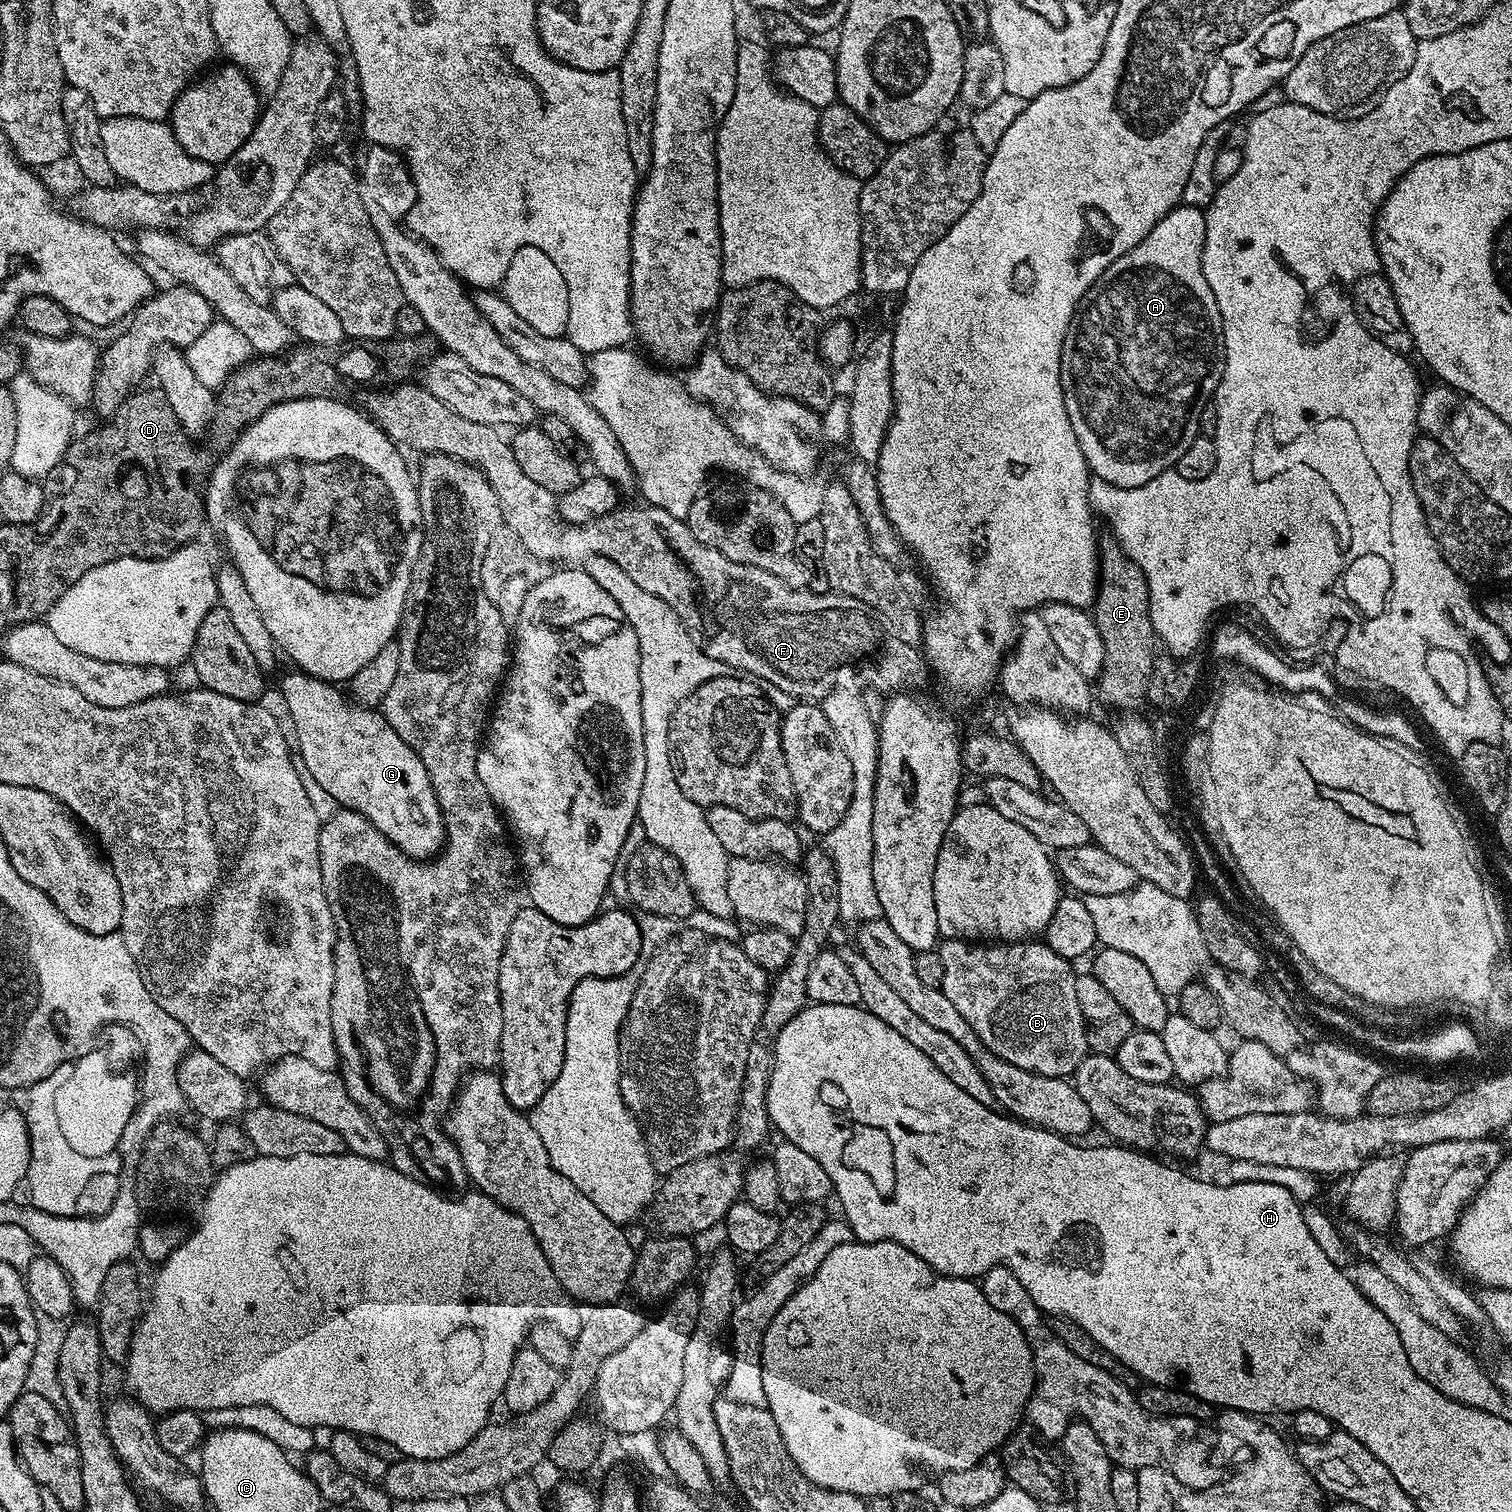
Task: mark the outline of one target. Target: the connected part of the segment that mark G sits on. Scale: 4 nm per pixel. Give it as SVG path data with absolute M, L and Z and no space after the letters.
M299 670L291 671L281 678L280 692L284 695L284 704L292 719L292 728L296 731L295 747L315 781L337 800L340 808L362 814L362 818L372 823L373 828L377 828L411 860L433 859L444 847L444 819L430 774L426 774L426 766L422 766L422 758L418 758L418 754L414 754L414 750L410 750L410 746L398 738L383 711L365 707L344 692L343 696L335 683L319 680Z

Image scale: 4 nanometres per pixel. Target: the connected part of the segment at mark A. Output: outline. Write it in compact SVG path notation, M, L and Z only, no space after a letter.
M1178 206L1134 246L1118 262L1114 262L1090 286L1090 290L1080 300L1068 333L1062 346L1060 355L1060 381L1066 402L1066 414L1070 414L1070 426L1078 438L1078 446L1082 446L1082 454L1088 463L1089 473L1095 479L1105 480L1119 488L1137 488L1154 478L1158 474L1169 471L1182 458L1186 446L1194 442L1194 438L1201 431L1200 415L1204 412L1204 404L1200 396L1215 397L1216 388L1220 385L1222 370L1224 369L1224 335L1222 334L1222 314L1218 314L1218 302L1214 302L1214 290L1206 283L1206 274L1202 274L1202 250L1206 238L1206 218L1204 212L1198 208Z

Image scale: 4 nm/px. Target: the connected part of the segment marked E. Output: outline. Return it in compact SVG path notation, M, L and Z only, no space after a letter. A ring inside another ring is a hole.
M1101 539L1098 544L1100 557L1100 579L1094 605L1094 619L1096 629L1104 643L1104 665L1098 677L1098 696L1105 700L1112 708L1121 708L1124 714L1136 710L1140 699L1145 699L1147 690L1147 679L1149 678L1149 656L1151 655L1152 636L1148 626L1148 618L1145 615L1145 592L1144 582L1140 573L1121 557L1120 551L1116 550L1116 539Z

